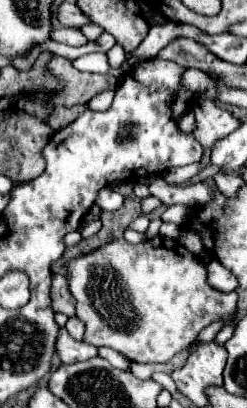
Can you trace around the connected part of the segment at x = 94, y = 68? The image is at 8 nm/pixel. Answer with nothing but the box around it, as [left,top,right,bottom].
[72,53,110,73]

